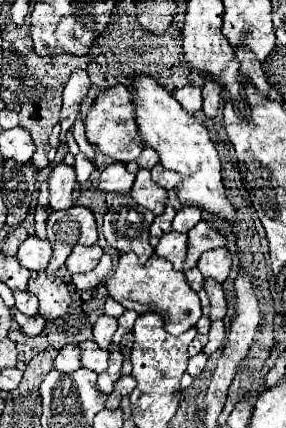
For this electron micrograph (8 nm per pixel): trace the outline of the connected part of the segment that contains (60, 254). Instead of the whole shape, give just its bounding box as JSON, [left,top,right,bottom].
[44,205,98,275]

